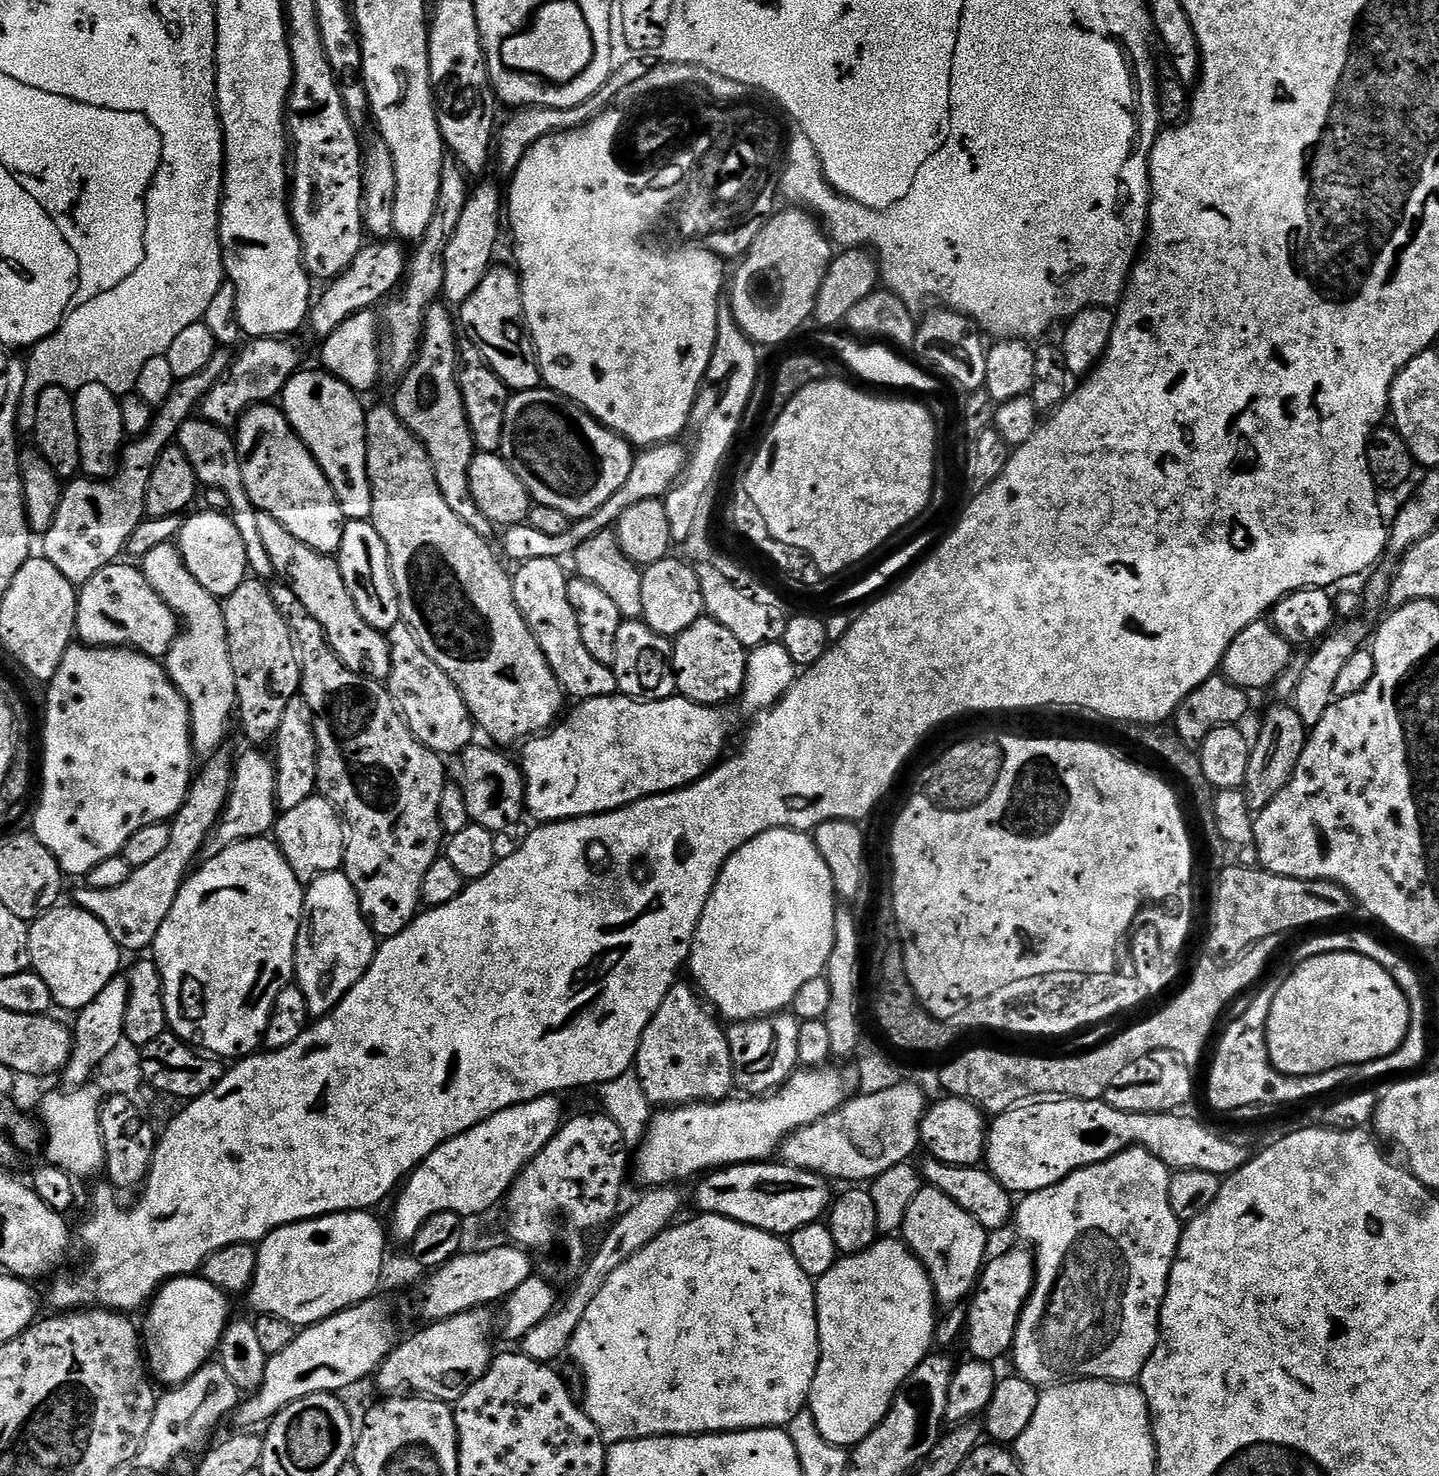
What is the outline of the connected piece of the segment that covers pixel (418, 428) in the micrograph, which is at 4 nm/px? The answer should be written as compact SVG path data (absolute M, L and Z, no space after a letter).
M440 302L433 304L426 314L420 353L407 367L409 370L396 392L394 407L401 422L424 443L426 454L434 466L434 478L438 478L438 490L442 490L442 498L446 498L446 506L450 506L450 510L454 510L454 514L458 514L458 518L462 518L474 534L491 541L497 535L497 525L486 518L482 510L478 510L478 502L474 502L474 494L470 490L468 471L478 449L466 418L462 390L456 381L458 324L453 313L451 316L442 305Z

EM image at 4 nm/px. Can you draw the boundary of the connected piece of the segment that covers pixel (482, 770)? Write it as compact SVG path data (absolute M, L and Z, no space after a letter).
M479 742L464 749L458 757L460 777L458 783L466 798L466 810L471 823L490 830L493 834L501 834L511 824L525 815L524 806L524 773L515 763L512 764L495 747L483 748Z

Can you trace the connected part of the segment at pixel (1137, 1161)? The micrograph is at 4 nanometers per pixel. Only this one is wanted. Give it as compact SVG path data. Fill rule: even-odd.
M1127 1148L1106 1162L1098 1162L1089 1168L1078 1170L1067 1176L1062 1182L1046 1190L1029 1192L1024 1200L1015 1205L1014 1229L1025 1245L1034 1249L1036 1257L1036 1285L1032 1287L1030 1298L1018 1318L1016 1337L1012 1343L1010 1360L1016 1363L1015 1375L1021 1376L1038 1390L1055 1386L1070 1380L1111 1380L1118 1384L1139 1381L1146 1362L1160 1345L1160 1311L1164 1295L1168 1289L1168 1279L1172 1264L1176 1260L1176 1251L1180 1245L1182 1222L1170 1210L1170 1170L1161 1160L1145 1148Z

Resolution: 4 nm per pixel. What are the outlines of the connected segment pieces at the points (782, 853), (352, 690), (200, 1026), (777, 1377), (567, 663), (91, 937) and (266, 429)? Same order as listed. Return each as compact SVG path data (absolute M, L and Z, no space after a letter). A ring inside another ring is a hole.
M772 828L769 832L758 834L758 838L743 844L725 862L723 868L720 869L718 882L706 902L706 910L698 922L698 930L695 938L692 940L690 969L692 968L693 978L691 977L691 979L694 981L695 987L705 1001L728 1022L757 1020L763 1016L774 1016L791 1009L798 990L802 990L802 986L806 986L806 982L810 982L810 978L818 978L825 975L827 960L830 958L831 951L834 950L835 912L837 907L836 883L830 874L830 866L826 866L815 839L809 833L795 832L792 828Z
M276 582L270 588L278 614L290 626L292 639L300 654L300 690L306 706L310 706L314 734L318 742L319 795L324 796L340 813L346 829L344 863L342 870L350 878L358 894L362 914L367 918L377 937L397 936L407 924L411 924L421 907L420 891L426 870L441 859L442 845L446 837L440 827L440 803L446 787L444 780L445 761L437 752L431 752L408 729L408 724L399 708L381 681L359 676L334 654L326 634L314 618L298 602L298 594L290 585Z
M268 838L243 840L237 844L231 844L230 847L222 850L216 856L208 856L205 861L204 865L201 863L185 879L184 884L180 888L178 898L166 918L166 922L162 922L162 930L158 930L156 935L154 959L162 978L166 1018L168 1019L171 1035L176 1036L180 1040L185 1040L193 1048L203 1050L213 1057L223 1058L228 1062L235 1062L245 1056L255 1056L261 1051L264 1031L270 1022L270 1014L272 1013L274 1002L278 1002L278 994L282 994L282 990L286 990L293 983L296 975L296 943L300 933L300 920L304 916L304 894L306 888L294 874L294 870L290 866L290 862L284 857L284 852L281 850L280 845Z
M696 1214L693 1220L688 1220L685 1224L679 1224L667 1228L658 1238L654 1238L654 1242L650 1242L642 1250L638 1250L638 1254L634 1254L634 1258L622 1262L622 1266L618 1266L618 1270L614 1270L614 1274L610 1274L610 1278L606 1278L606 1286L602 1286L602 1290L598 1290L598 1294L590 1302L590 1306L586 1306L586 1314L582 1314L582 1322L578 1326L570 1345L570 1356L576 1359L576 1364L580 1367L581 1374L584 1375L583 1410L590 1418L590 1422L594 1422L594 1426L598 1426L600 1437L609 1445L626 1442L627 1440L637 1440L638 1438L654 1438L655 1436L711 1436L722 1432L745 1432L755 1428L784 1428L794 1418L794 1414L805 1411L808 1407L808 1395L814 1386L814 1374L818 1370L818 1362L820 1361L820 1335L818 1334L818 1318L816 1317L816 1285L813 1277L808 1276L806 1270L802 1270L802 1266L798 1266L798 1262L792 1253L791 1243L787 1239L764 1232L760 1228L751 1228L745 1224L739 1224L725 1216Z
M534 558L534 562L519 565L512 576L514 602L526 626L530 626L538 646L542 646L542 654L546 654L550 670L554 670L560 687L569 697L577 696L575 699L583 702L603 696L615 696L618 692L616 675L609 665L595 660L582 642L578 617L574 614L574 606L570 606L570 576L569 573L564 573L564 566L554 558Z
M57 906L44 912L37 920L31 921L30 934L31 971L37 972L50 986L53 1005L57 1009L65 1008L71 1014L78 1014L108 983L117 979L120 968L122 950L110 938L110 930L94 918L94 914L86 914L86 910L75 906Z
M272 402L254 405L235 425L234 439L246 493L257 511L273 516L298 542L306 542L310 550L335 557L342 546L346 523L342 506L338 506L326 474L298 438L283 411Z

